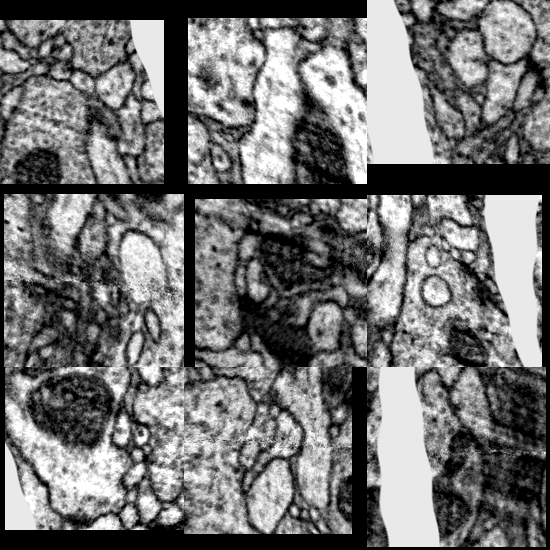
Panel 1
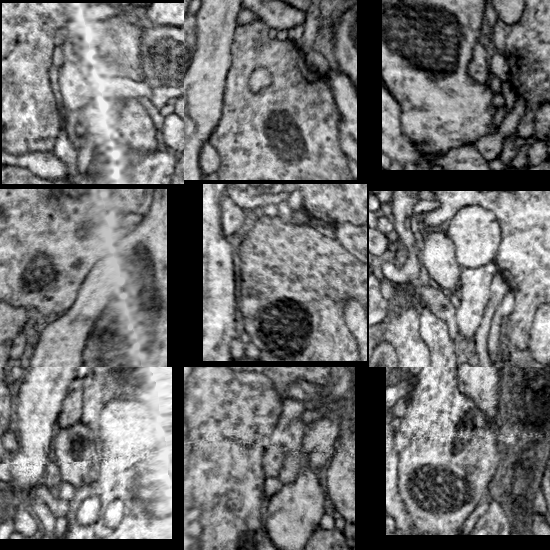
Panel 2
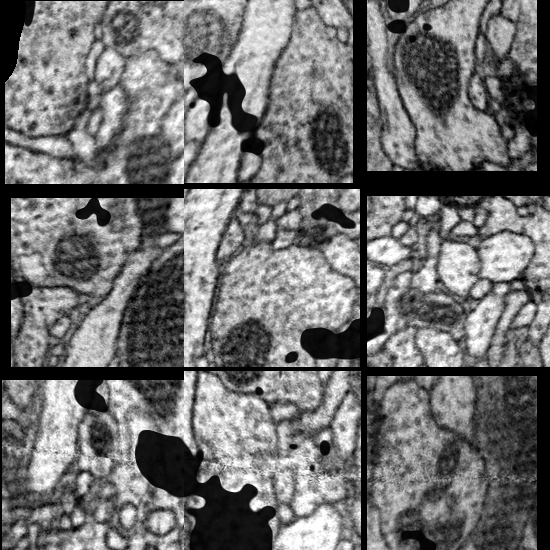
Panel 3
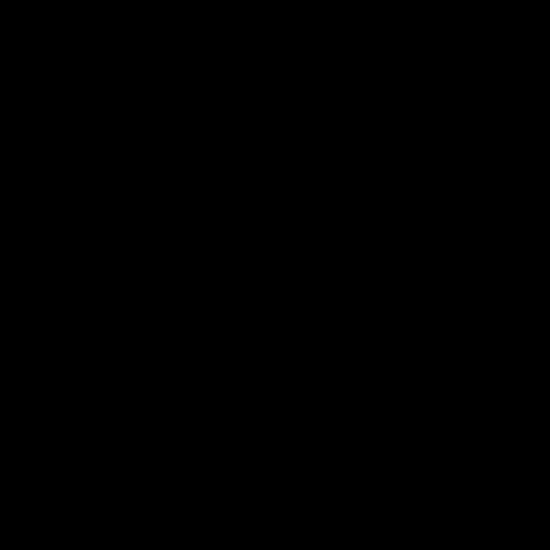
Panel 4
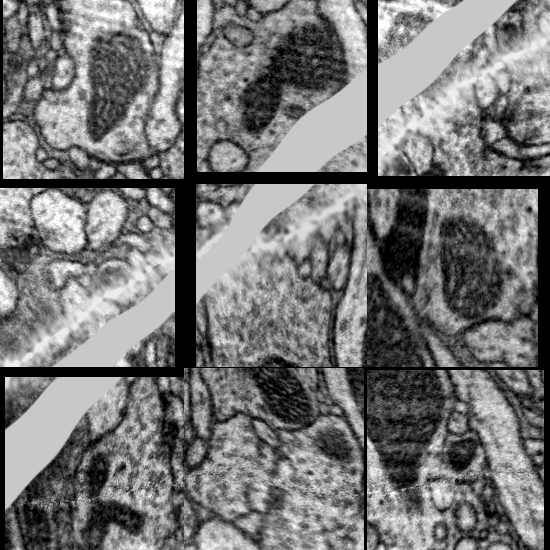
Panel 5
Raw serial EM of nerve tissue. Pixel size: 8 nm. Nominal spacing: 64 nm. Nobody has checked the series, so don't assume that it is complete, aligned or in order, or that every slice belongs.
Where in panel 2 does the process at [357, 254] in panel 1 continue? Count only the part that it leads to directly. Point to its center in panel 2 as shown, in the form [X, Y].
[174, 57]

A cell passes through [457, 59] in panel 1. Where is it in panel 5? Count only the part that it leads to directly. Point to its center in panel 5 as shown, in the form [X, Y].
[107, 212]

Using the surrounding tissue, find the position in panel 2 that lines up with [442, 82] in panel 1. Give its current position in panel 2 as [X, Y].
[425, 292]

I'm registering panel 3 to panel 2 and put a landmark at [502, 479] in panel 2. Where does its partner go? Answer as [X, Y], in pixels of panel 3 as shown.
[482, 524]

